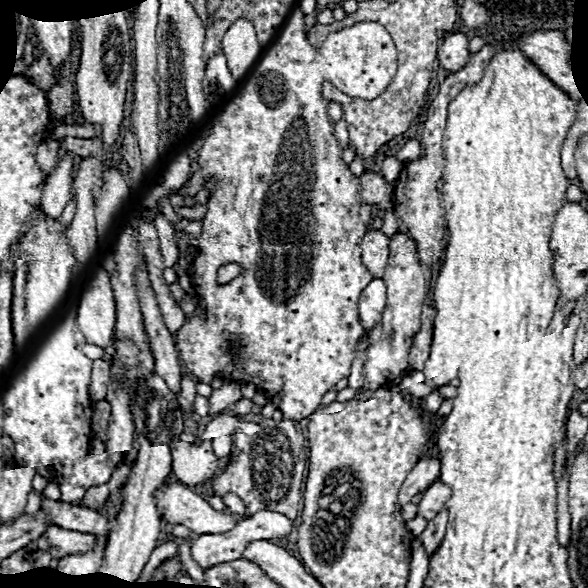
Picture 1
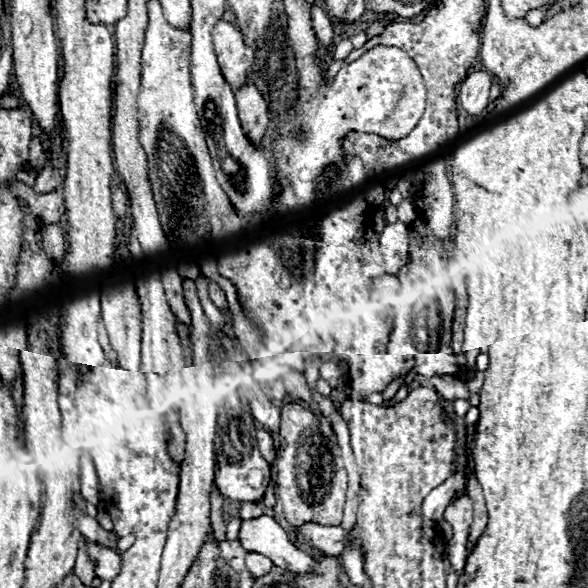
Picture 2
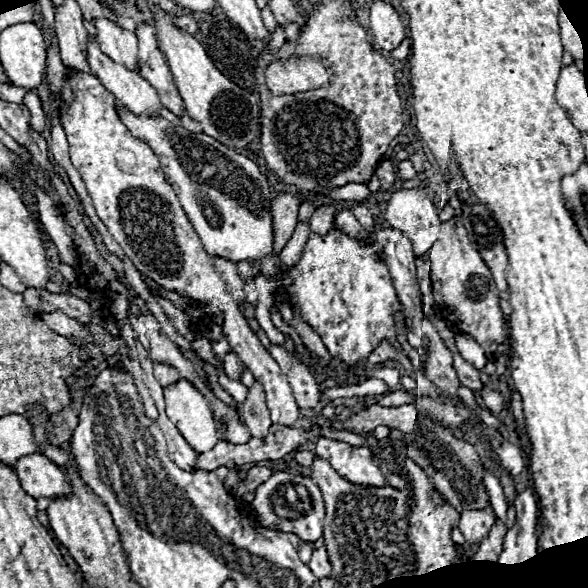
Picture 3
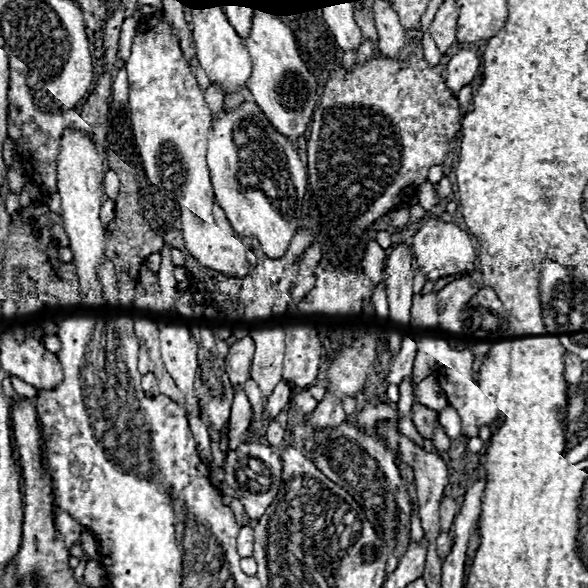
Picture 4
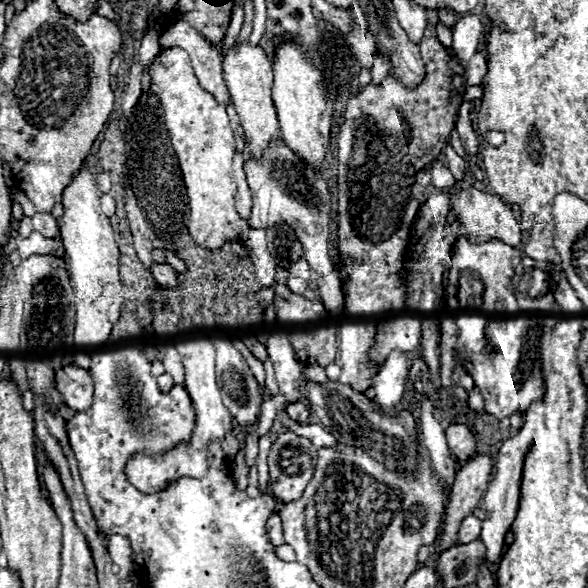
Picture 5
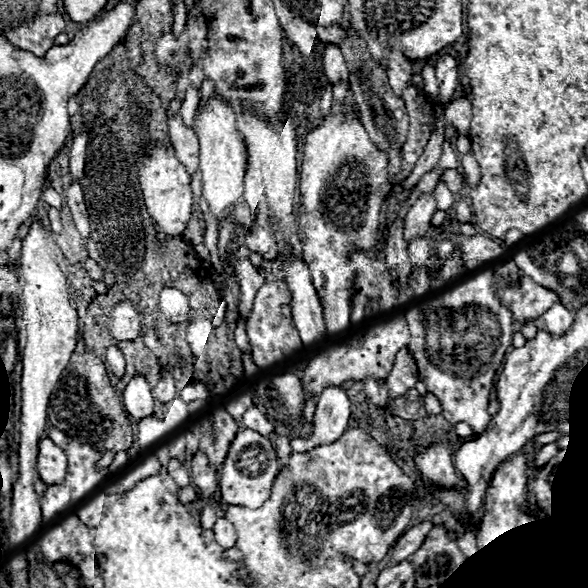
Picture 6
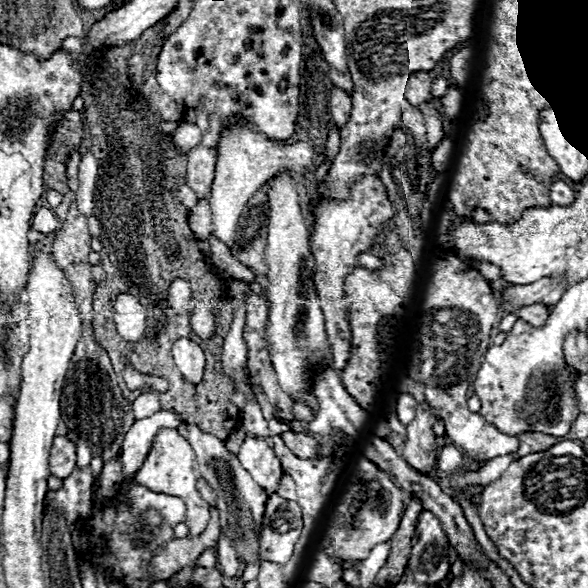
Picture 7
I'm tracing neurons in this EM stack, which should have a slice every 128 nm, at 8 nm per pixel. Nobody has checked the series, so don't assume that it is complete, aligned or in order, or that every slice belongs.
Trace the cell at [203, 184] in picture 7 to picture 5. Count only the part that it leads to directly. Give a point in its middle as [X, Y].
[206, 61]

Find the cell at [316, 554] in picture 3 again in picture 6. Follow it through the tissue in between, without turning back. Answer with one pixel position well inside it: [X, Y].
[224, 531]

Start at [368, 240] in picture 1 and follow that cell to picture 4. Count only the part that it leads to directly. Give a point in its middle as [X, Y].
[439, 249]

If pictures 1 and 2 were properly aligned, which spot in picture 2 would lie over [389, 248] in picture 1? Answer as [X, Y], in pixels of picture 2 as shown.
[403, 245]

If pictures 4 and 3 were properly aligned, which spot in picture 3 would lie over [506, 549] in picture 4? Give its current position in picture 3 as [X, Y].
[570, 452]

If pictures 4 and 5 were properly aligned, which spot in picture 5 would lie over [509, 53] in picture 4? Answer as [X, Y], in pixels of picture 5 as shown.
[517, 6]

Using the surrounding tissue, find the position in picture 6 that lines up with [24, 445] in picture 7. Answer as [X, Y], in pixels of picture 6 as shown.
[21, 453]

